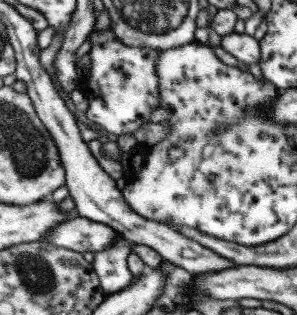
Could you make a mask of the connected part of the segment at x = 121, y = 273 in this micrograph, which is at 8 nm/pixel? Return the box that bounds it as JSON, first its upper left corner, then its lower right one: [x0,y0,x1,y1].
[92,232,133,292]

